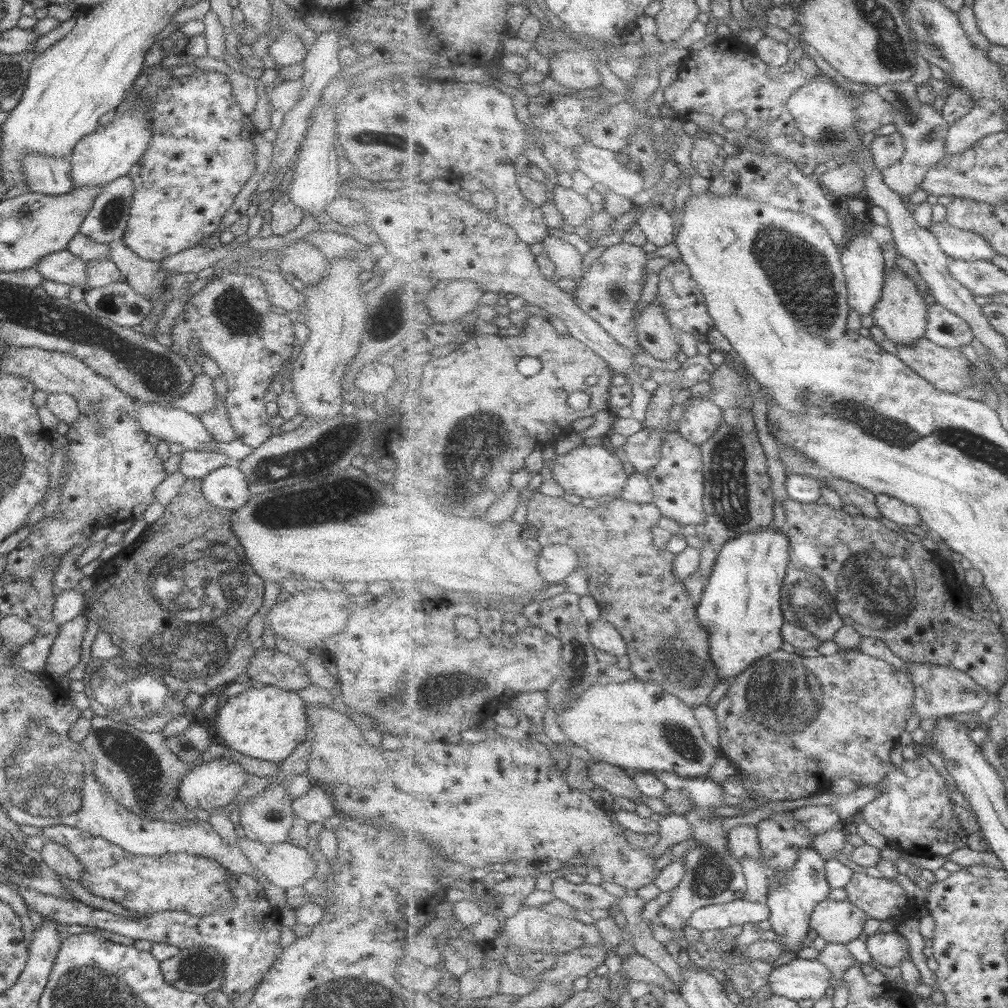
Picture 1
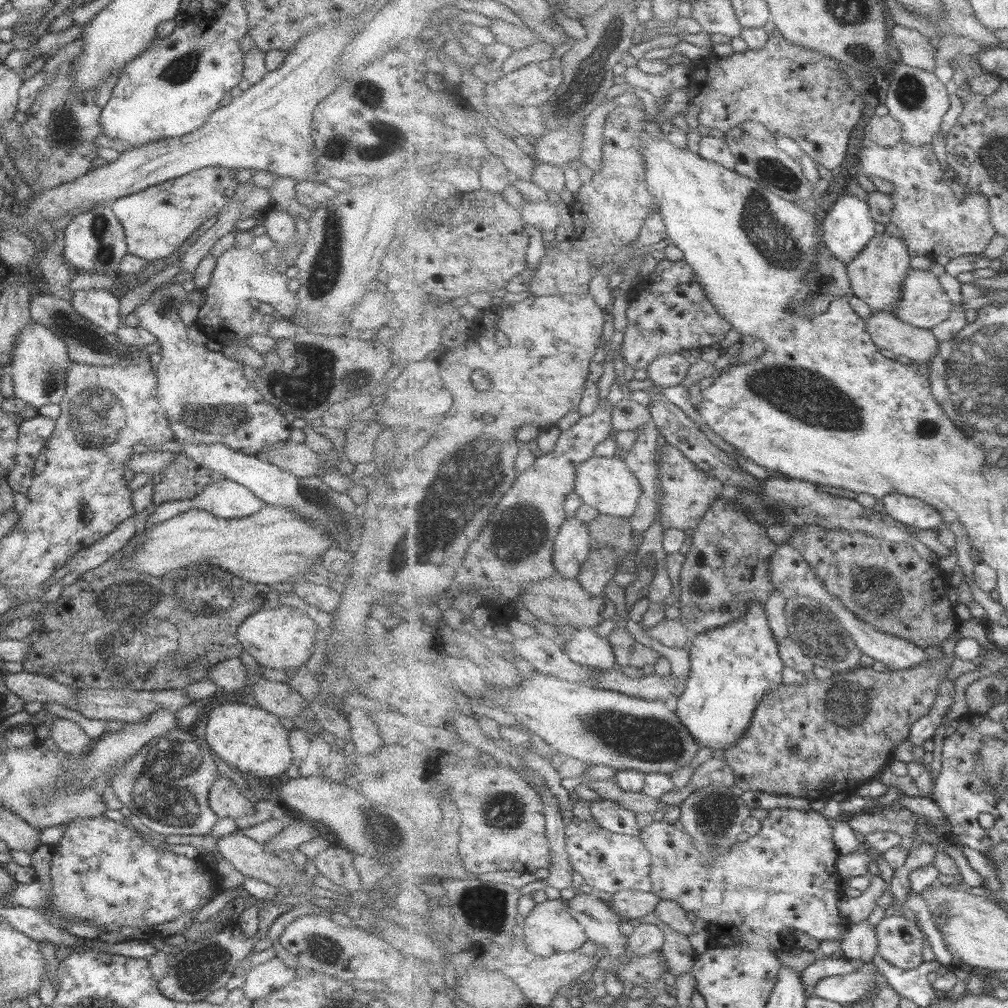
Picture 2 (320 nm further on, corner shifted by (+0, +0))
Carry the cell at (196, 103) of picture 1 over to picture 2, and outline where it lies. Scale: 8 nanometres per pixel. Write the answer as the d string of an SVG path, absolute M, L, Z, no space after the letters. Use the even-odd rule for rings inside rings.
M221 167L197 169L109 203L122 226L127 254L147 262L171 256L198 226L217 215L232 198L239 184L235 172Z

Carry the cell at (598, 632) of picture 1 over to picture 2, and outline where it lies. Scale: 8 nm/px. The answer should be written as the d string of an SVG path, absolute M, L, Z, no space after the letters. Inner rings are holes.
M591 627L577 630L571 639L561 643L564 651L580 665L609 670L617 667L616 656L609 636L599 637Z

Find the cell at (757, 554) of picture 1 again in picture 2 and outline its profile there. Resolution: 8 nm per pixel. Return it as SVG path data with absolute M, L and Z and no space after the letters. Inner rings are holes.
M751 601L749 611L740 620L725 626L690 636L688 649L691 659L691 674L685 692L674 700L676 714L680 721L692 732L701 747L714 749L716 754L735 745L752 726L757 707L768 692L777 690L783 683L783 670L786 664L780 655L780 641L776 639L765 611L765 603Z

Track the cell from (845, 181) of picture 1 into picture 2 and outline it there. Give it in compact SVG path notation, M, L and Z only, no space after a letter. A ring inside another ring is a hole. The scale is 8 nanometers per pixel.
M901 140L893 146L885 146L866 141L859 153L859 159L861 161L861 171L863 171L868 177L878 176L879 178L883 178L883 180L887 180L894 184L894 191L890 194L895 201L895 208L891 210L890 214L891 220L892 223L899 228L899 231L901 232L901 240L903 240L903 242L908 246L911 256L926 256L926 254L932 253L933 257L946 256L952 259L966 255L981 255L983 250L987 250L987 246L991 244L991 238L997 234L996 228L992 223L992 214L990 213L990 204L988 198L980 192L973 191L972 193L965 194L965 198L963 200L958 200L957 196L955 196L955 192L952 190L952 186L945 184L943 175L944 169L941 168L941 164L939 164L939 160L937 160L937 156L935 155L933 146L931 144L924 144L923 146L915 147L912 144L909 144L907 141Z

